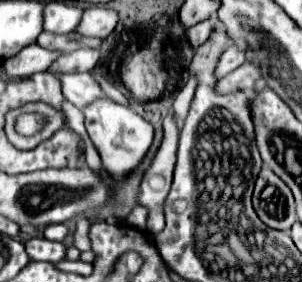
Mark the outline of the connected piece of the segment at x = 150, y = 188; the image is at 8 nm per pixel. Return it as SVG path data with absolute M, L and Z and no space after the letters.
M170 112L164 118L164 142L148 168L146 176L142 178L140 196L138 202L148 208L148 232L158 234L164 228L164 200L170 192L172 184L172 172L176 162L176 150L178 150L178 124L176 116Z

